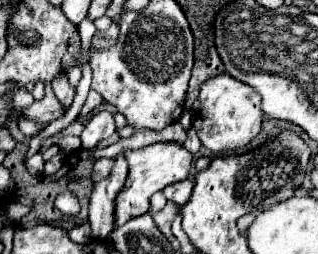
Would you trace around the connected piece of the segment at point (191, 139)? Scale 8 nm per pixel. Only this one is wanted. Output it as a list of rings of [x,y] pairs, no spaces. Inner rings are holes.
[[[190,126],[190,128],[186,130],[186,134],[188,134],[188,138],[186,138],[186,142],[184,142],[184,148],[190,150],[190,152],[194,152],[194,154],[198,154],[198,150],[200,150],[200,138],[198,138],[198,134],[196,134],[196,128]]]

